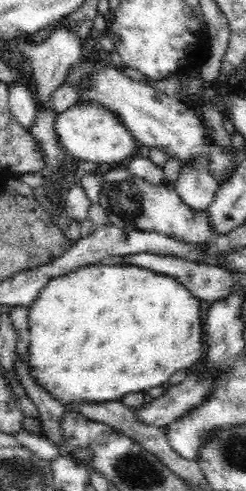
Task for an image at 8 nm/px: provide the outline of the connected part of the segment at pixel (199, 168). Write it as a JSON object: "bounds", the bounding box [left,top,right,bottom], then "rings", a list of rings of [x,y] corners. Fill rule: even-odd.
{"bounds":[175,161,220,211],"rings":[[[191,161],[179,171],[175,191],[189,208],[204,211],[213,203],[220,188],[218,183],[203,161]]]}

